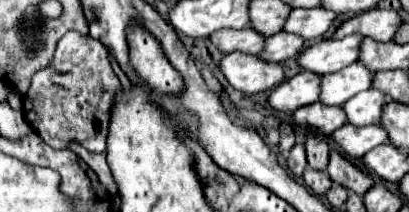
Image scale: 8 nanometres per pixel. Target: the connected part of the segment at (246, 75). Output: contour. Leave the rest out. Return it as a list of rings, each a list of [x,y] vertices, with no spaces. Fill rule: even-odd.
[[[229,53],[221,59],[219,69],[229,85],[245,95],[273,89],[283,81],[283,67],[279,63],[265,63],[257,55]]]

